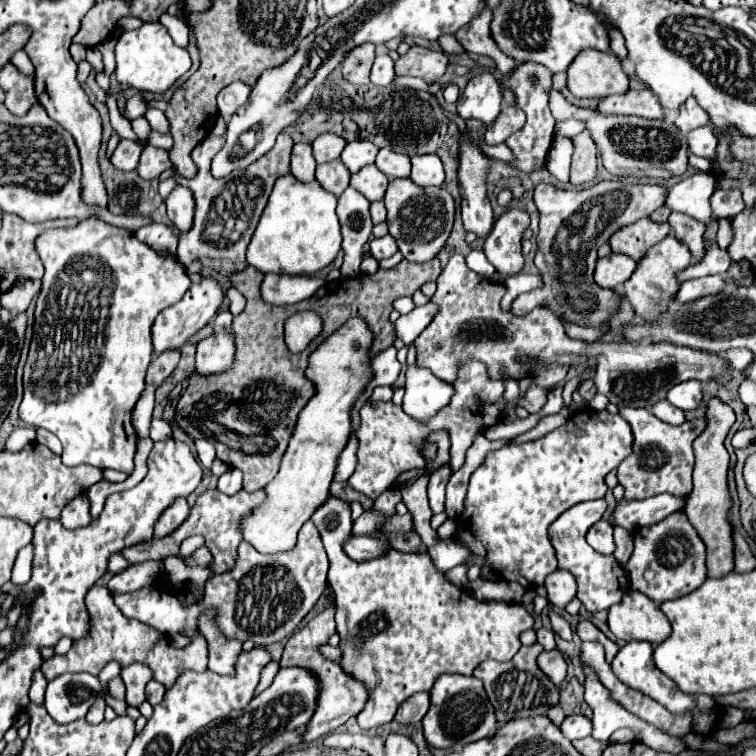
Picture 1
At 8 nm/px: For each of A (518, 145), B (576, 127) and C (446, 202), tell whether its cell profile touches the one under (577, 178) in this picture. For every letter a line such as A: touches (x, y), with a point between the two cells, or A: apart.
A: apart
B: touches (578, 133)
C: apart

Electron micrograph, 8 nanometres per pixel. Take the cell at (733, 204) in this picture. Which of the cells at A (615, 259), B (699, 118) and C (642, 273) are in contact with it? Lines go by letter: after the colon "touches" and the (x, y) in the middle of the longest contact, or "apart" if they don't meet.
A: apart
B: apart
C: apart

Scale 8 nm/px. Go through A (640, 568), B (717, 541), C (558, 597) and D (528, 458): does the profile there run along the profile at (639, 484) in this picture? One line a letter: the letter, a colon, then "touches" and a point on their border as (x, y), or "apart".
A: apart
B: touches (695, 456)
C: apart
D: touches (632, 434)

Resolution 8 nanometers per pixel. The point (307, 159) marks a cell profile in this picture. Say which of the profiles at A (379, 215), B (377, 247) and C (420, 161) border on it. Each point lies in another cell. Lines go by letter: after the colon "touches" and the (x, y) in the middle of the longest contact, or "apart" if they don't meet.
A: apart
B: apart
C: apart

